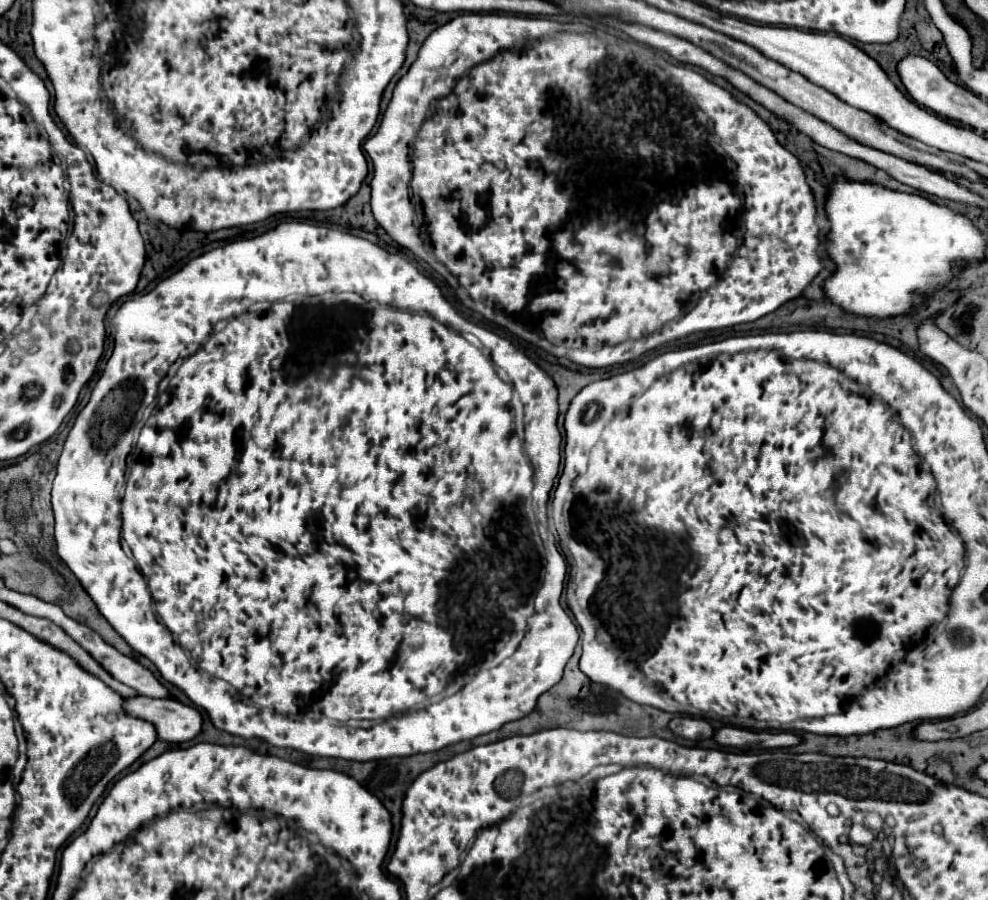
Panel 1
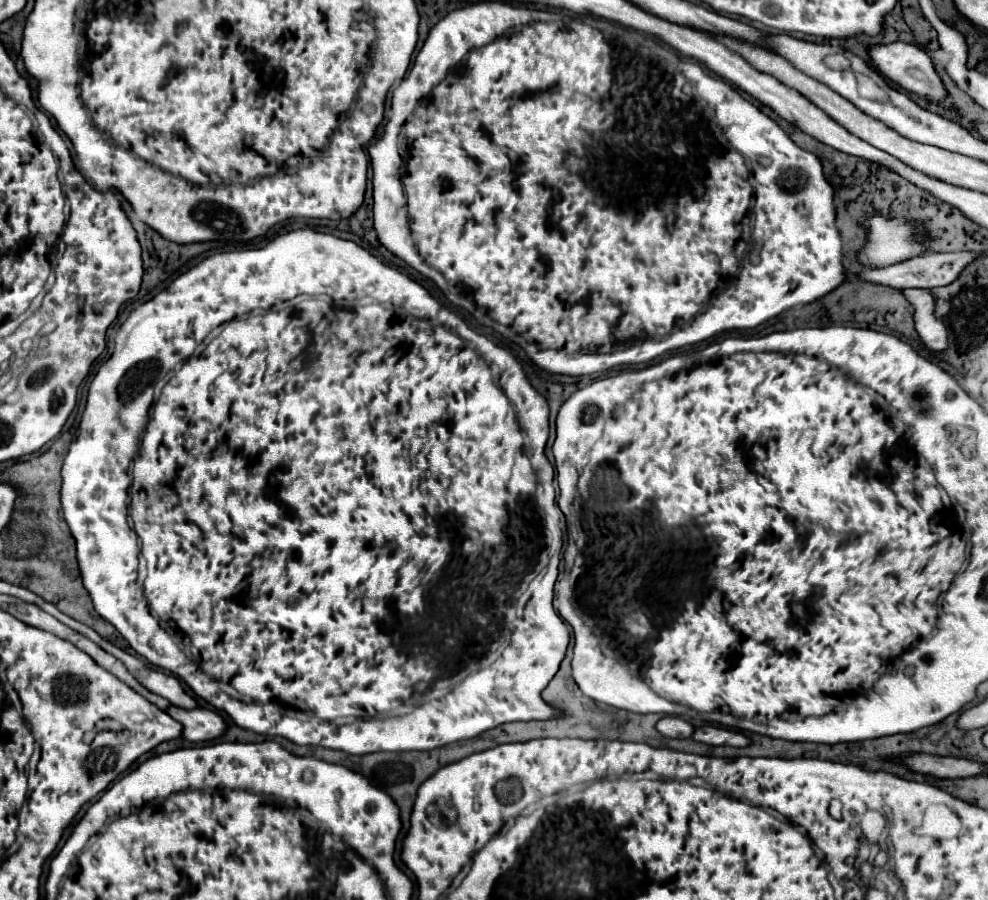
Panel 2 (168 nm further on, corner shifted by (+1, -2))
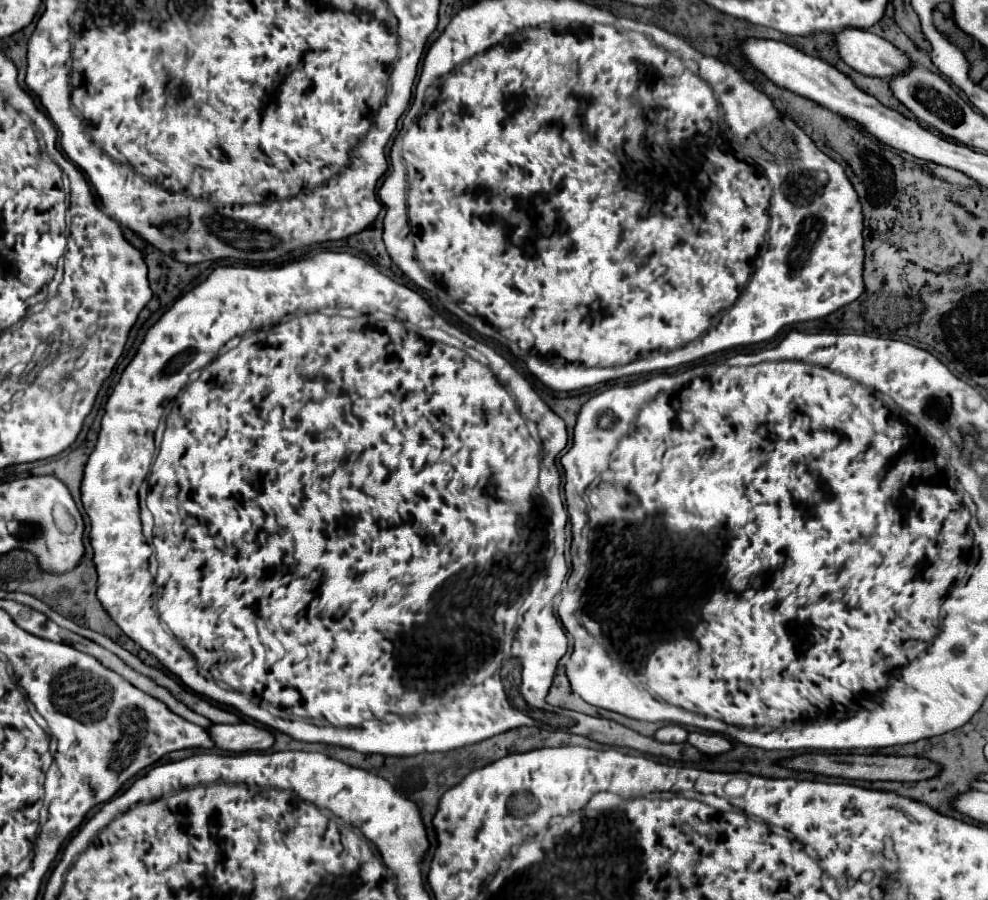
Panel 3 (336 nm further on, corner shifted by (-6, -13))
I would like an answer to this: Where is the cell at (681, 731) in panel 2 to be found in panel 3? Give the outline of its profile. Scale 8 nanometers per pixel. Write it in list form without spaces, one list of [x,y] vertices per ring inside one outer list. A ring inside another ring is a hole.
[[[665,725],[655,733],[655,739],[661,743],[685,743],[687,735],[687,729],[681,725]]]

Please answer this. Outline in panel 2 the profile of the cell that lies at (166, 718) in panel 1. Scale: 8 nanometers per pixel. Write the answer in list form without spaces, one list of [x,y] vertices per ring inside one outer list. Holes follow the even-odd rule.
[[[172,706],[166,712],[172,718],[176,718],[178,722],[184,724],[184,738],[188,738],[192,742],[214,740],[214,738],[222,736],[226,732],[226,728],[228,728],[224,718],[214,710],[206,710],[206,708],[184,710],[184,708]]]

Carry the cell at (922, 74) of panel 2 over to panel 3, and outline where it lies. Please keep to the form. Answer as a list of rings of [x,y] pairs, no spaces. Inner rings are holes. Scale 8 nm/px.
[[[847,29],[835,37],[841,59],[863,75],[891,79],[895,75],[903,75],[903,71],[911,67],[909,55],[869,31]]]

